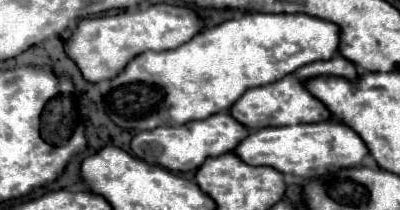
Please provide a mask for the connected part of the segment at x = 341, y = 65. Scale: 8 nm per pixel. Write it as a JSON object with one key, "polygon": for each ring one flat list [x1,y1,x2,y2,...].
{"polygon":[[335,55,329,61,317,61,317,63,309,63,305,67,299,67,295,73,285,75,283,79,263,85,263,87,255,87,245,91,245,95,231,107,231,115,243,123,245,127,249,127,251,131,263,129,263,127,283,127,283,125,297,125,297,123,319,123,319,121,329,121,331,113,329,109,317,99,313,97,307,89,305,89,305,81,319,77,319,75,333,75,333,77,345,77,347,81,355,81,359,71,357,67,347,61,341,55]]}

